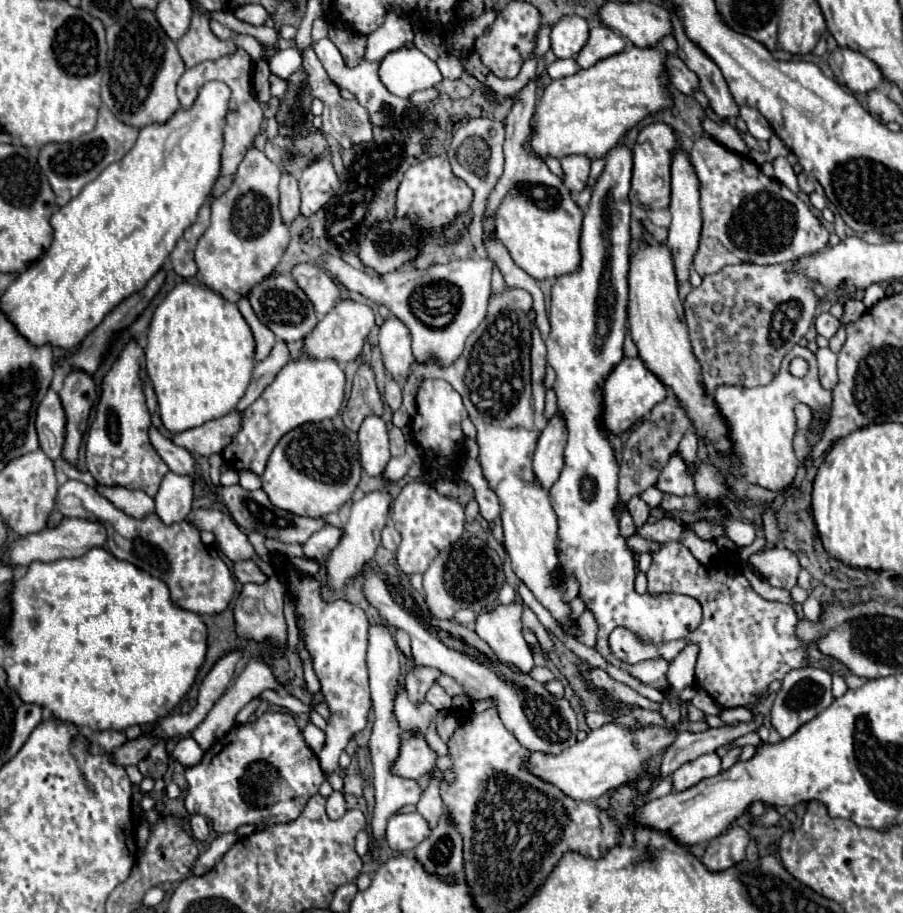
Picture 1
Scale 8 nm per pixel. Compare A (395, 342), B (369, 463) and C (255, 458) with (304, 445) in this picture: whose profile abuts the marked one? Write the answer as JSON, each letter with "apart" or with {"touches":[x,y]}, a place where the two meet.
{"A":"apart","B":{"touches":[359,459]},"C":{"touches":[286,433]}}

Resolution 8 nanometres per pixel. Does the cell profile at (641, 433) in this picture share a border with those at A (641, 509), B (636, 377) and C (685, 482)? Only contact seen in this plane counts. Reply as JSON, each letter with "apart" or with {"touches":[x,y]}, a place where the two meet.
{"A":{"touches":[629,499]},"B":{"touches":[655,405]},"C":{"touches":[663,468]}}

